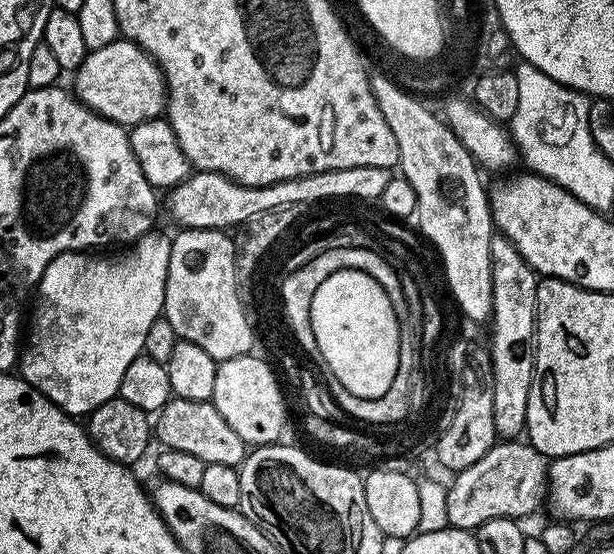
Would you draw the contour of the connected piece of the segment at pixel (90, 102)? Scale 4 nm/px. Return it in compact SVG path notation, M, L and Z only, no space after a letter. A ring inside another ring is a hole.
M119 38L108 46L89 49L73 80L72 91L82 105L117 124L143 124L165 113L166 77L155 60L128 39Z

